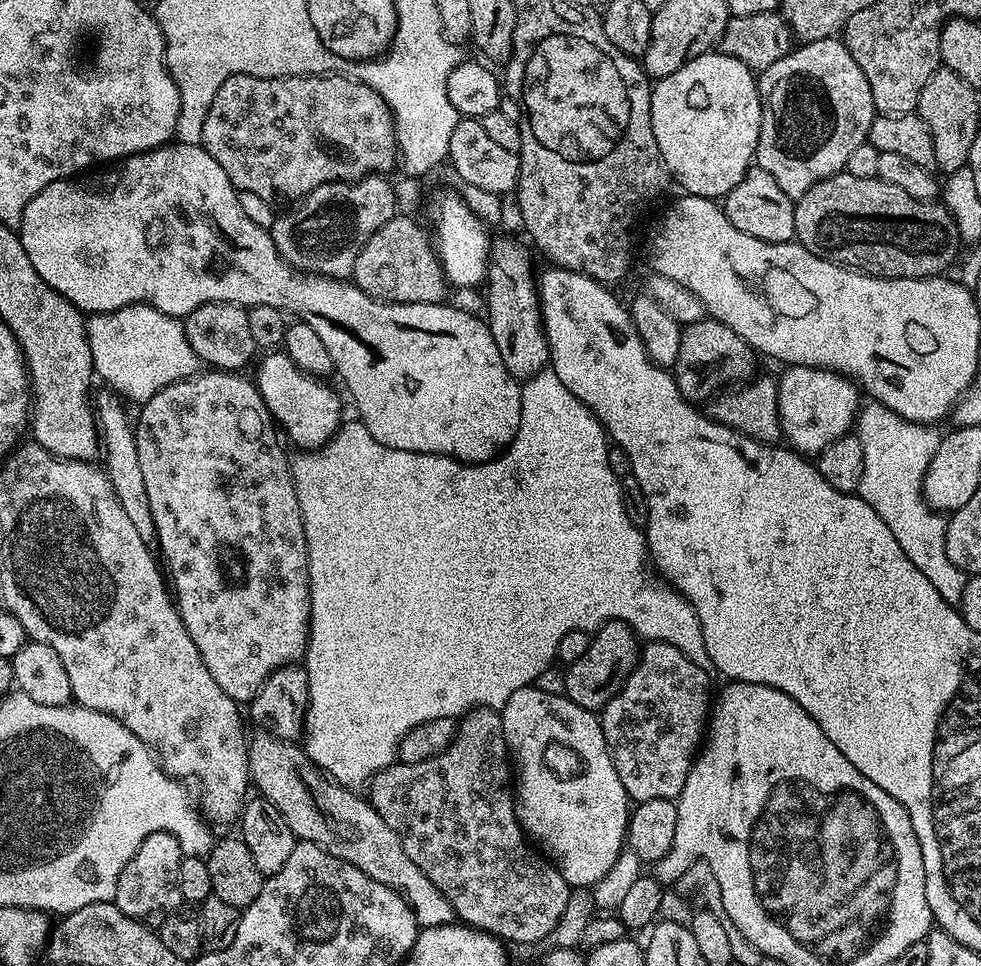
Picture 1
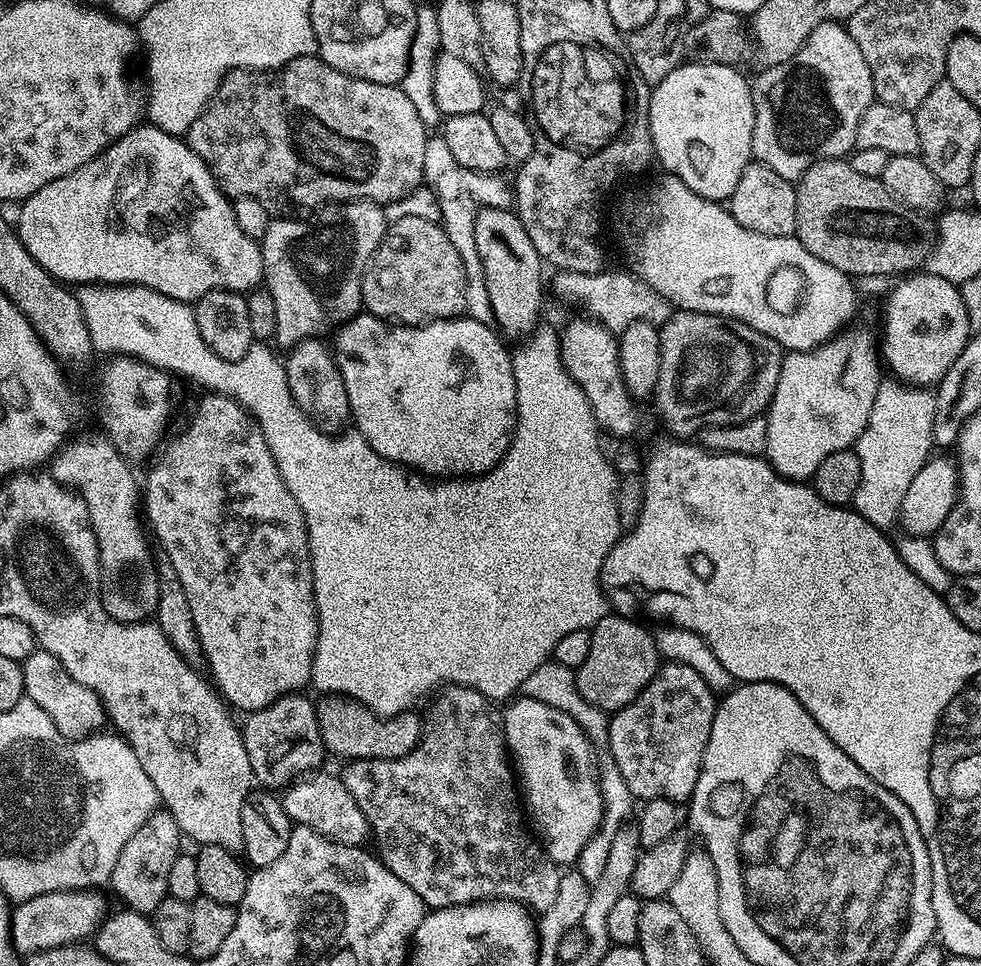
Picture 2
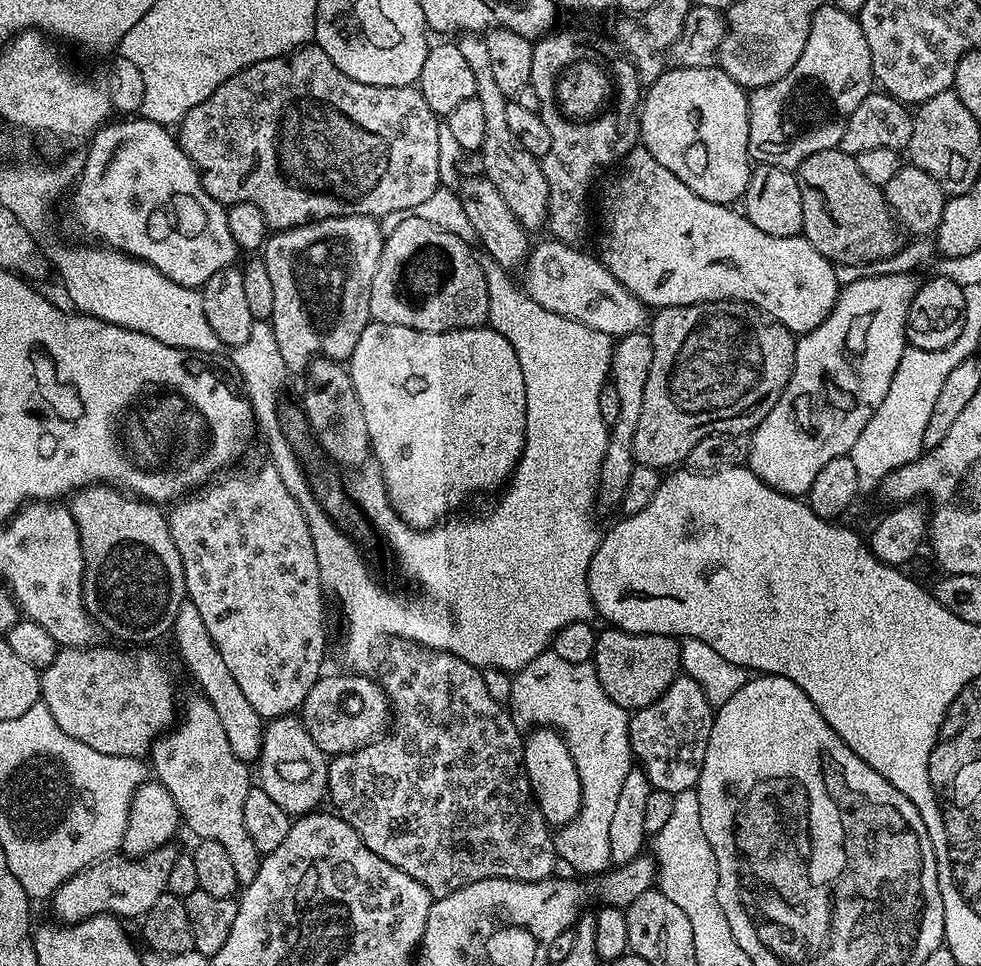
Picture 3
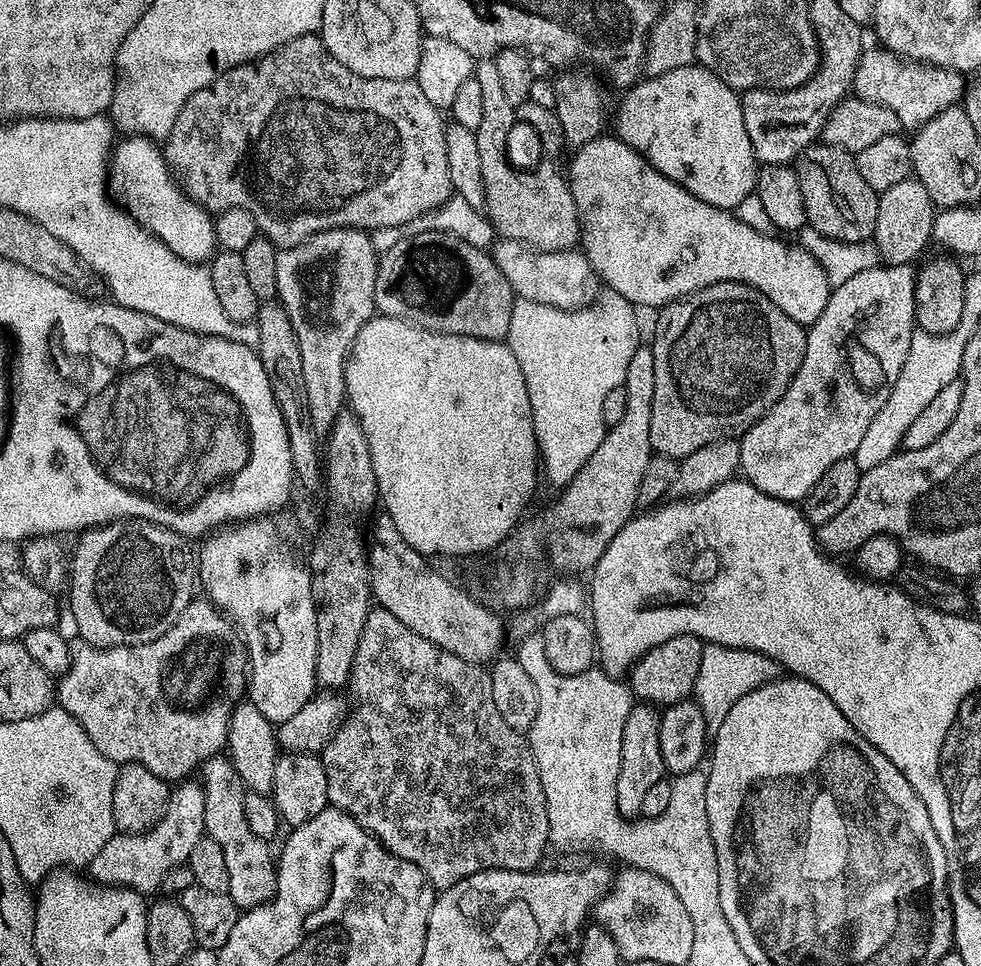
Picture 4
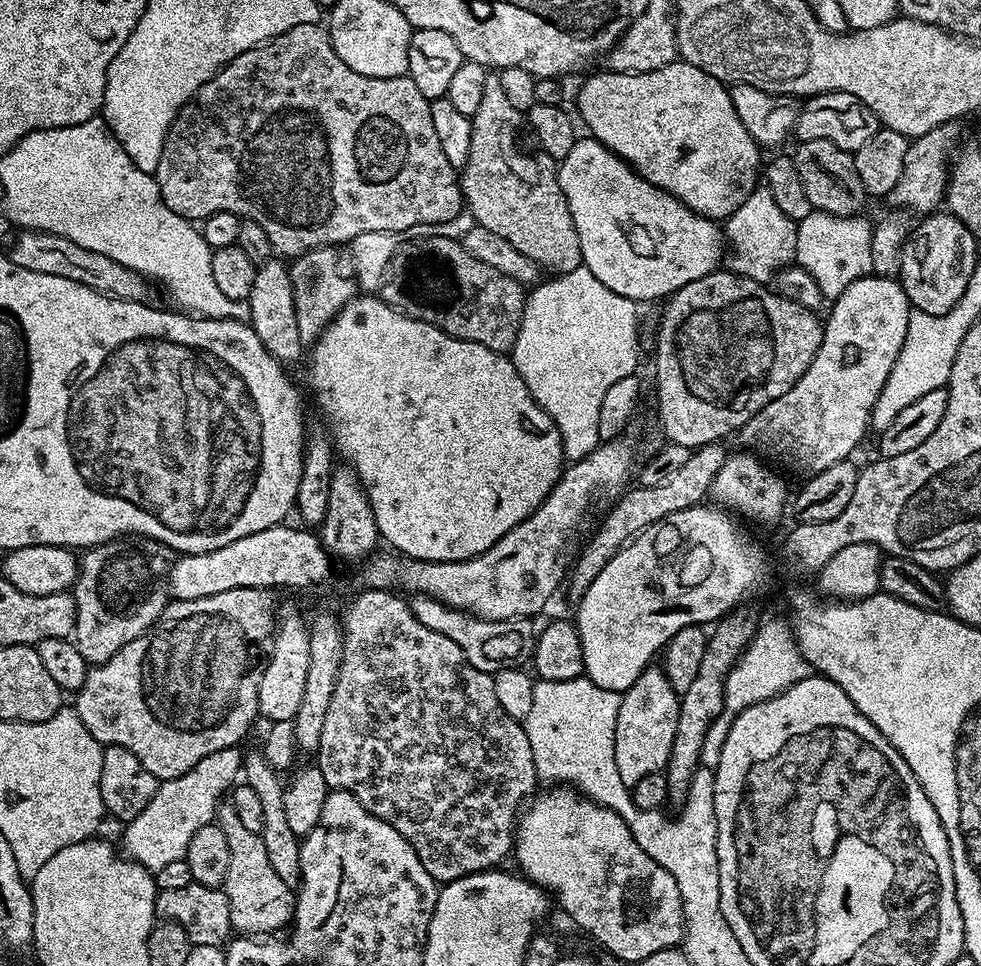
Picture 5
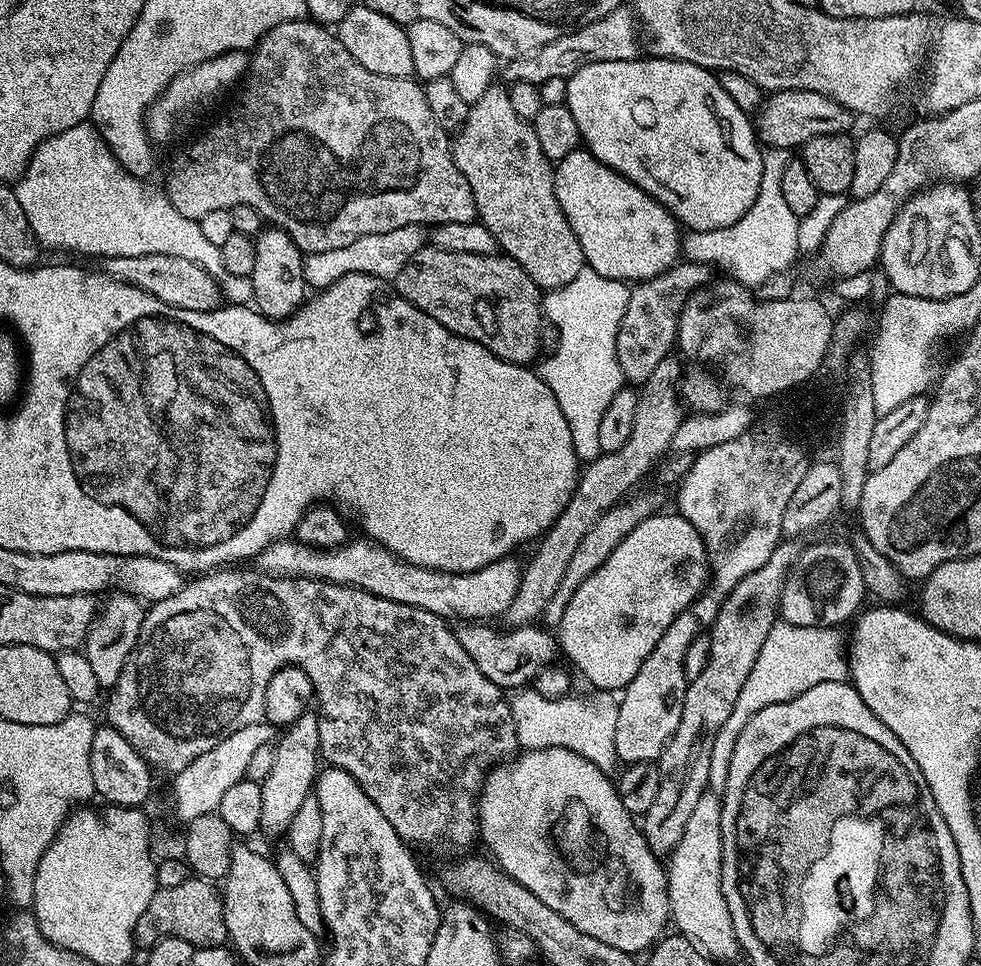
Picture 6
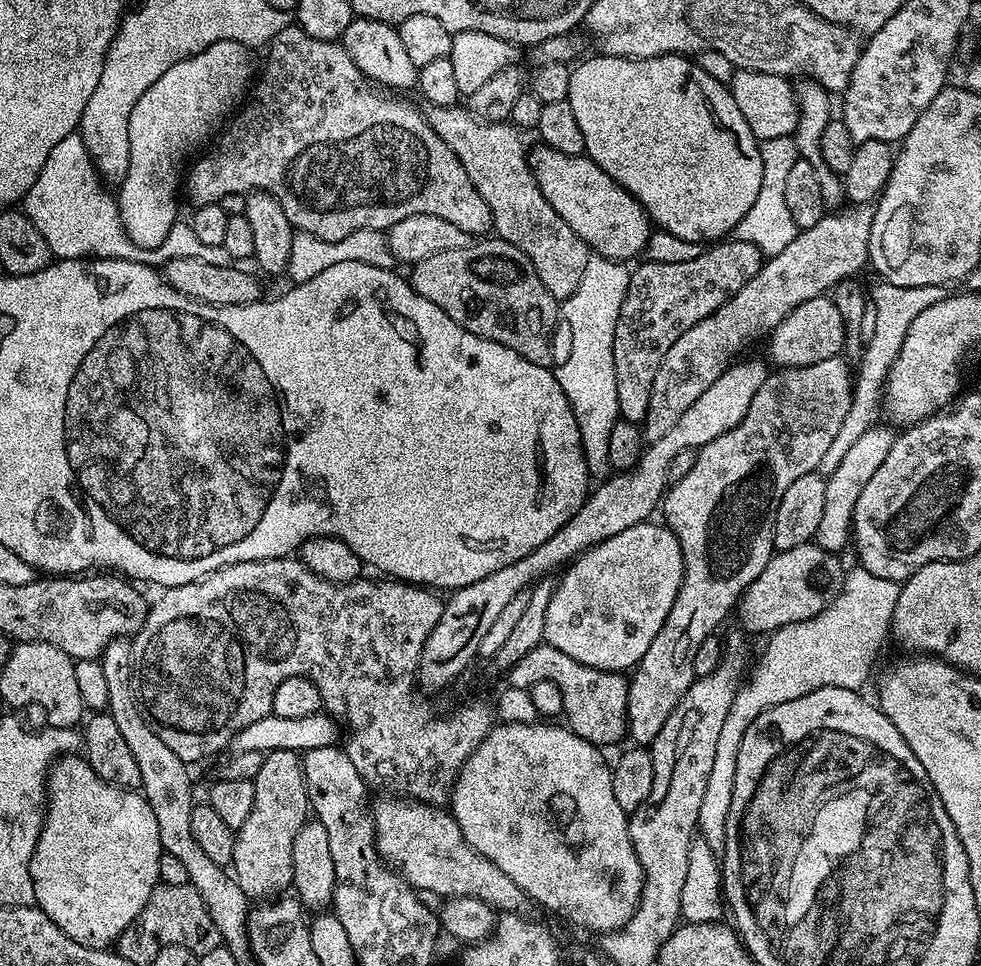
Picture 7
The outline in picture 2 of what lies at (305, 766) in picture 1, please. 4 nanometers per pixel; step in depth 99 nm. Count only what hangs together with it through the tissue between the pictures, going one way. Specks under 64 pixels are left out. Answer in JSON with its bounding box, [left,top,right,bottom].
[282,771,370,845]

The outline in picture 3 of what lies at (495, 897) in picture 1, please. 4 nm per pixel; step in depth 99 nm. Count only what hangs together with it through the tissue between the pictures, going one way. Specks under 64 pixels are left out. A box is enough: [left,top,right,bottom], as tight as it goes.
[327,638,558,898]

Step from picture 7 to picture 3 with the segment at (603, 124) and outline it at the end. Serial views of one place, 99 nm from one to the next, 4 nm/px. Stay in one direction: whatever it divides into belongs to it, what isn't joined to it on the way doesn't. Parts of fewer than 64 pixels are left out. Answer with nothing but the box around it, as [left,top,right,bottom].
[640,66,754,205]

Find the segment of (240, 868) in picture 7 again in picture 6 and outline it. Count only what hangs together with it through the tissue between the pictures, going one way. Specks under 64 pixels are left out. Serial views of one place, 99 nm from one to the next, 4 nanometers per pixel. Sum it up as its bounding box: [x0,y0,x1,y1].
[261,710,322,833]

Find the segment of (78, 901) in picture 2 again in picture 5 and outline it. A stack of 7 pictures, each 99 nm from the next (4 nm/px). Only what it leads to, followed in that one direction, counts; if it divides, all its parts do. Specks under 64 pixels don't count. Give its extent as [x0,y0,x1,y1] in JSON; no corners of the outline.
[123,747,242,874]

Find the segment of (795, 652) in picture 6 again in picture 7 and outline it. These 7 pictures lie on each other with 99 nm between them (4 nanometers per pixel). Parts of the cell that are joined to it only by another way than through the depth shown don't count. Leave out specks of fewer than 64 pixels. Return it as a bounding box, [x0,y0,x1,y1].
[698,566,900,854]

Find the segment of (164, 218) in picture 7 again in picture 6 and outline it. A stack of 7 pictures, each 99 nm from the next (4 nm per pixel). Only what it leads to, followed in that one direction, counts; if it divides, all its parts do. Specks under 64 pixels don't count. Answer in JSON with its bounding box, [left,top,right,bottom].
[144,51,249,142]

